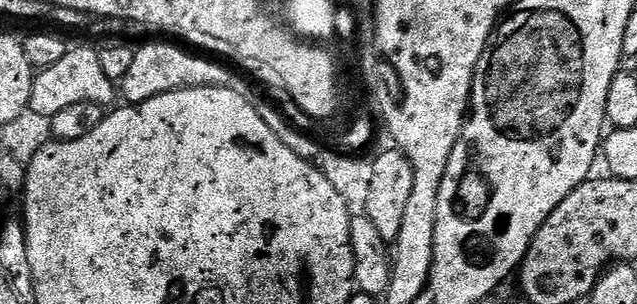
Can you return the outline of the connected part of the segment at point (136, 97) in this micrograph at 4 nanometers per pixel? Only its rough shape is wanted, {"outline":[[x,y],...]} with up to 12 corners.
{"outline":[[139,45],[121,80],[137,104],[187,86],[237,87],[221,61]]}

